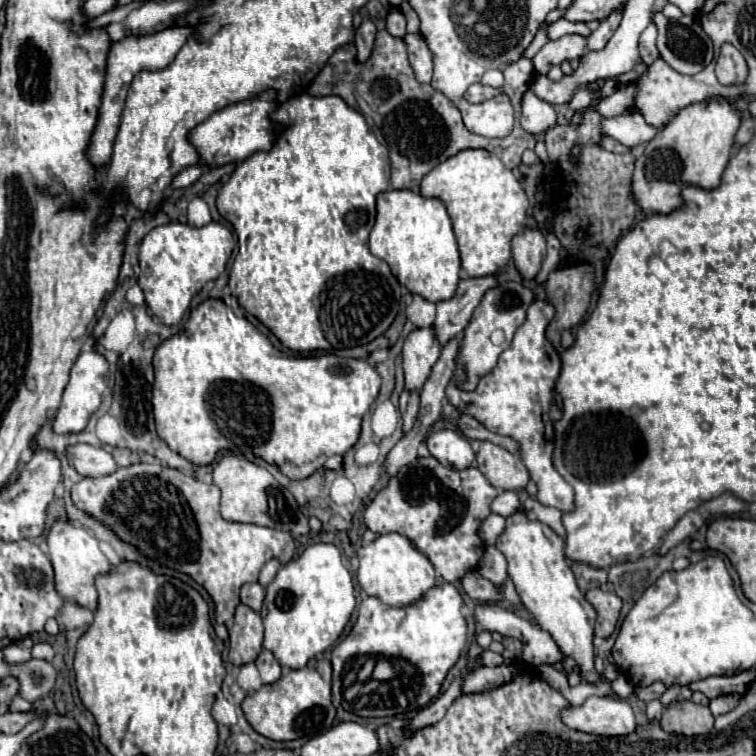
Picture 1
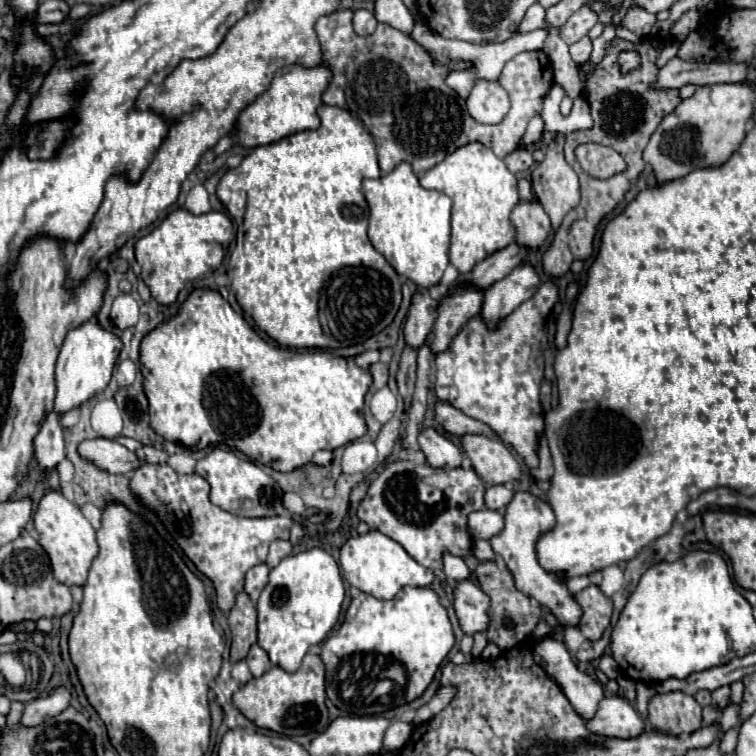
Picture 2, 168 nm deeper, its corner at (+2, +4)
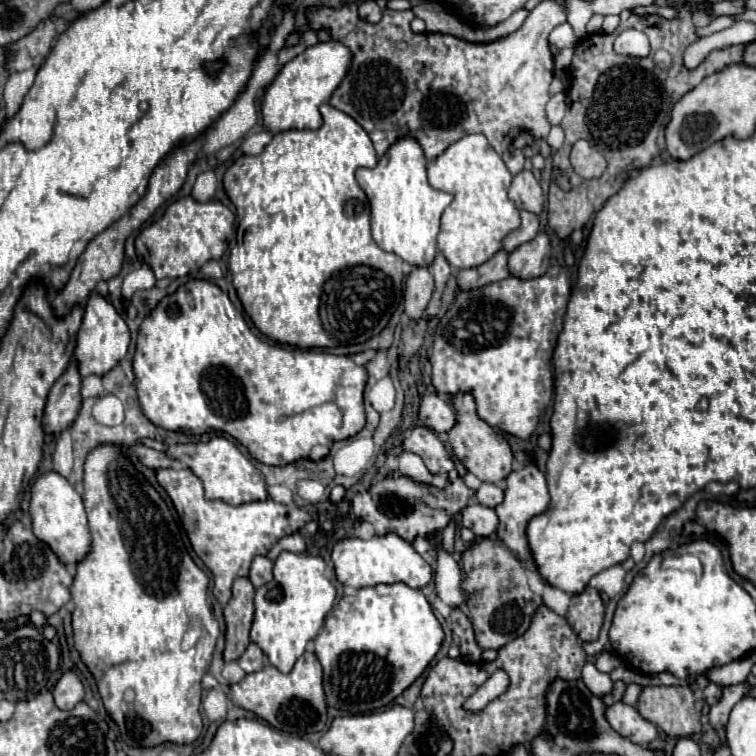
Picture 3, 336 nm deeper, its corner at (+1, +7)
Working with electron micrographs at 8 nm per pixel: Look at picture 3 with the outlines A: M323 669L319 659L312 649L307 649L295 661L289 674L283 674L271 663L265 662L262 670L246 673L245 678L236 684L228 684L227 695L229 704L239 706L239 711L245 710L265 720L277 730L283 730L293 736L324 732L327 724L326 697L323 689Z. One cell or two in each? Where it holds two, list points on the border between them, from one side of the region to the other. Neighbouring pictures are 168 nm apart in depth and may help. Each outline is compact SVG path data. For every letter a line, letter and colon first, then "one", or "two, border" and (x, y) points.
A: one

